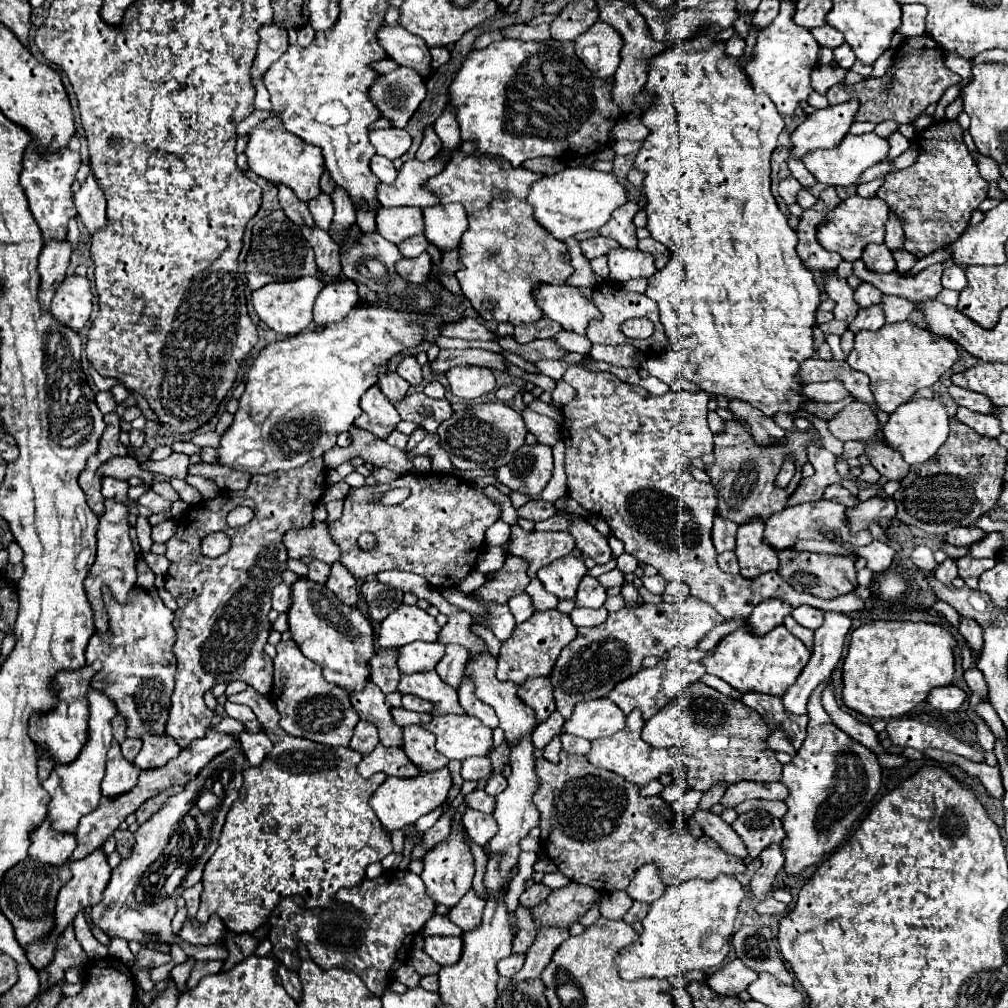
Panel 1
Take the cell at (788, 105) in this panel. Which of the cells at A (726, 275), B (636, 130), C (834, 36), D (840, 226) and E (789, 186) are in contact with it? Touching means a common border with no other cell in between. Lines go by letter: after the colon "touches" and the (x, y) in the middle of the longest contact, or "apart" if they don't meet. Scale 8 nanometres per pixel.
A: touches (774, 104)
B: apart
C: touches (815, 38)
D: apart
E: apart

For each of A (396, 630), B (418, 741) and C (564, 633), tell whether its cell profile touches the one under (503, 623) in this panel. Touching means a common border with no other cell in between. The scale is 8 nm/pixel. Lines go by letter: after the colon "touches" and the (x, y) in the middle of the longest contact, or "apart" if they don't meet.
A: apart
B: apart
C: touches (510, 634)

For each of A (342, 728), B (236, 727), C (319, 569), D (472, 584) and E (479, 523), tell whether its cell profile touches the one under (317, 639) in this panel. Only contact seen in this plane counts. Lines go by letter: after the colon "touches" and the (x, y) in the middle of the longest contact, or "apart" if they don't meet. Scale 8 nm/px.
A: touches (319, 666)
B: apart
C: touches (320, 582)
D: apart
E: touches (348, 570)

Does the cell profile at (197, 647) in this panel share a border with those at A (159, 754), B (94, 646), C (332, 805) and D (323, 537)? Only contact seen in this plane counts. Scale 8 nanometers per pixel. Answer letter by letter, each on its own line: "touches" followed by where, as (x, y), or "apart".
A: touches (173, 740)
B: touches (175, 671)
C: touches (257, 691)
D: touches (290, 530)

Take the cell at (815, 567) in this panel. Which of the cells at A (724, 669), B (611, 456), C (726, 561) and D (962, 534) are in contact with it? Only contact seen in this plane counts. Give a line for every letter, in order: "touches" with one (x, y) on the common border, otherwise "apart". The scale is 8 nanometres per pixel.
A: apart
B: touches (809, 592)
C: apart
D: apart

